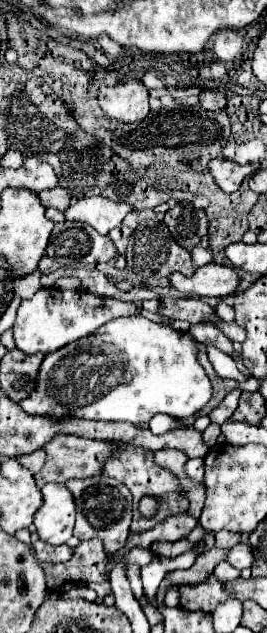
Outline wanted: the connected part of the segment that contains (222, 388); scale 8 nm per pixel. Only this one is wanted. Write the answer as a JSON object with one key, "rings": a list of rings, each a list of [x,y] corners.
{"rings":[[[199,353],[199,363],[205,363],[205,372],[211,380],[213,394],[211,397],[211,403],[208,403],[201,411],[199,411],[199,413],[189,418],[176,418],[179,422],[186,426],[192,425],[194,420],[200,416],[209,415],[209,412],[213,410],[213,407],[217,407],[217,405],[221,403],[221,399],[227,395],[227,391],[231,391],[231,389],[239,387],[239,383],[237,383],[237,381],[227,381],[227,379],[223,381],[223,379],[215,373],[215,369],[211,367],[211,363],[209,363],[209,359],[207,359],[207,355],[205,355],[205,353]]]}

